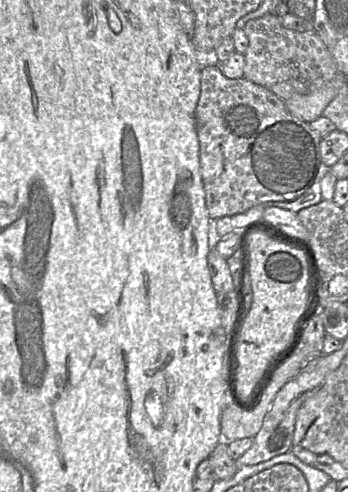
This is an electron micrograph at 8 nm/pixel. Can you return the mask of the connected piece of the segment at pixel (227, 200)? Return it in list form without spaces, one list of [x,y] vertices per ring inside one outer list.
[[[220,66],[201,68],[200,96],[195,110],[195,122],[206,207],[211,219],[241,214],[265,202],[294,201],[313,184],[322,164],[322,139],[309,123],[290,114],[285,102],[271,91],[246,78],[227,78],[221,72]]]

